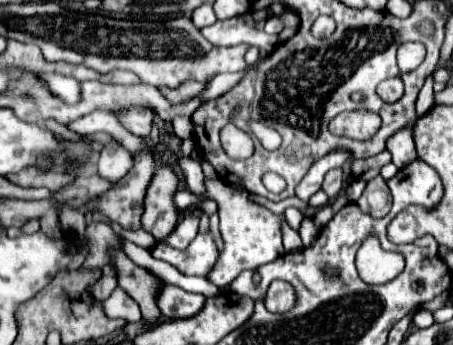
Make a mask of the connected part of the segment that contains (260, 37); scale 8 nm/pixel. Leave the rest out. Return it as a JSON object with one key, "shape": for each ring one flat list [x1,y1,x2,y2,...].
{"shape":[[233,17,233,19,227,19,227,21,217,21,211,27,203,27,201,33,213,45,229,47,229,45,245,43,245,45,255,45,255,47,259,47,261,51,267,51,267,53,271,53,275,49,275,45,279,43,277,37,267,35,265,31,255,29,243,17]]}

